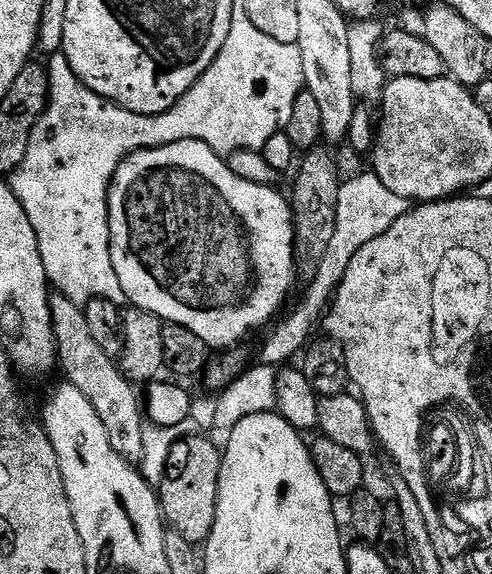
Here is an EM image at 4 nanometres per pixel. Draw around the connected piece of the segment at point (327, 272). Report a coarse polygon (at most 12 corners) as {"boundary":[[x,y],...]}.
{"boundary":[[375,172],[341,181],[334,236],[296,311],[254,354],[283,367],[313,341],[358,256],[410,209]]}

